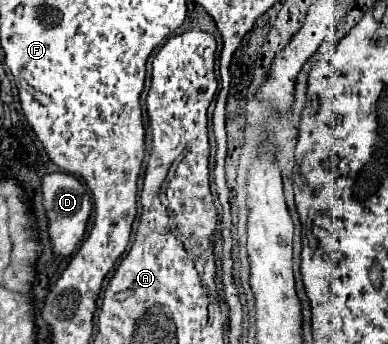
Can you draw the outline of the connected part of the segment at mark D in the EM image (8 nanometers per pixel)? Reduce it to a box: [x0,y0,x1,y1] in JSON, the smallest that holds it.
[41,172,91,256]

